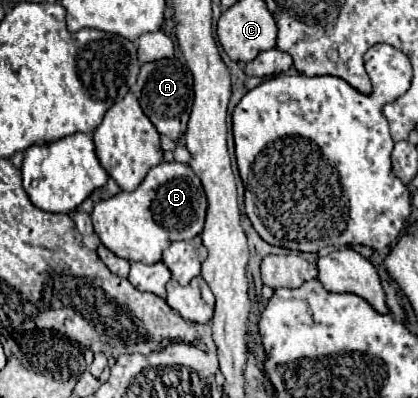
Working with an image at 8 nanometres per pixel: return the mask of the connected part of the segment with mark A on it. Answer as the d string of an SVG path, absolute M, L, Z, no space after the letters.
M176 57L144 63L140 67L140 75L138 75L138 83L134 87L134 95L138 97L142 111L154 123L158 133L170 137L172 141L182 139L182 135L186 131L188 117L190 117L192 101L194 101L192 75L190 75L190 71L184 63L180 63Z

